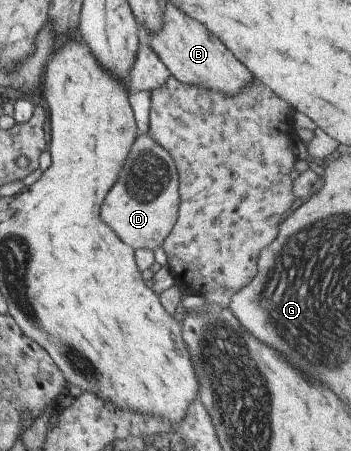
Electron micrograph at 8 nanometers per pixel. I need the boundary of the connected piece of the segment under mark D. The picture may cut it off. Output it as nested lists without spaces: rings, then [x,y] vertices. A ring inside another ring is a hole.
[[[137,133],[135,141],[131,143],[127,157],[123,159],[125,165],[119,173],[117,183],[111,187],[111,191],[107,193],[103,205],[101,205],[101,219],[113,229],[113,233],[127,243],[132,249],[149,249],[154,250],[161,246],[163,239],[169,235],[175,221],[178,217],[178,208],[180,198],[178,195],[178,171],[175,170],[174,162],[169,156],[169,153],[159,147],[148,133]]]

